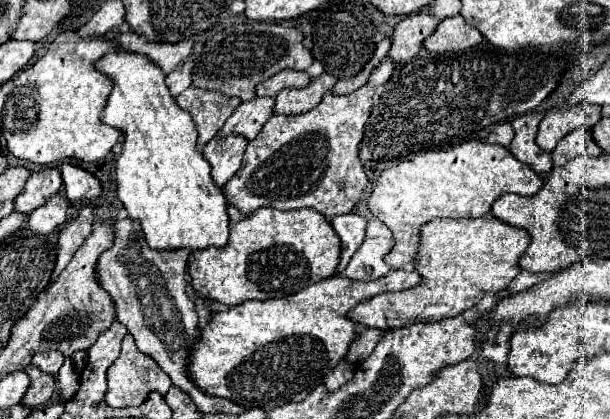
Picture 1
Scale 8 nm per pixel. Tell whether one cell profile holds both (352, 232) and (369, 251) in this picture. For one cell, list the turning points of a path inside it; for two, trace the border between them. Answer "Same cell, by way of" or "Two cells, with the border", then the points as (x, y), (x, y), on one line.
Two cells, with the border (343, 273), (355, 251), (363, 244), (366, 237), (368, 220)

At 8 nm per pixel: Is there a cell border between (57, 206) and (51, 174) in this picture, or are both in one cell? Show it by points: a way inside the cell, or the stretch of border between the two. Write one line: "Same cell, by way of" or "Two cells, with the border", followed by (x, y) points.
Two cells, with the border (29, 214), (31, 214), (31, 211), (35, 211), (35, 209), (42, 207), (47, 202), (47, 199), (49, 197), (59, 194)

